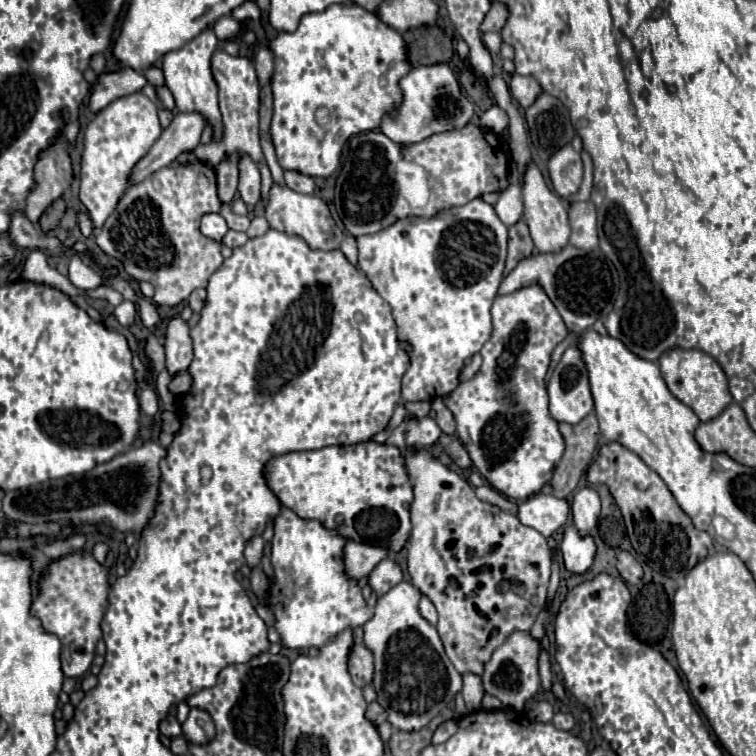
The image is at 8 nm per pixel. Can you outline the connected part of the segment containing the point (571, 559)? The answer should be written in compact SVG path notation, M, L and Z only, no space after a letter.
M567 525L561 541L561 555L567 571L585 573L595 557L595 543L591 535L581 535L575 525Z

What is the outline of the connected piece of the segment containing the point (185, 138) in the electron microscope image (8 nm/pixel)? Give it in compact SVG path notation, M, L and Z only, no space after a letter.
M197 111L177 113L171 125L161 133L159 141L151 147L151 153L147 153L147 157L135 167L135 183L143 181L157 169L171 165L181 153L193 151L199 145L205 125L205 117Z

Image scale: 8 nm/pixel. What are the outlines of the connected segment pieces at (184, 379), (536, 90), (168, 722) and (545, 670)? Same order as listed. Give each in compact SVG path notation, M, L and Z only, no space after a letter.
M188 372L178 373L169 384L169 390L175 395L183 395L187 393L193 383L193 379Z
M513 75L509 89L511 89L513 99L515 99L523 109L531 107L531 105L535 103L535 99L543 93L539 81L535 81L533 77L521 77L521 75Z
M167 715L167 717L159 723L159 731L161 731L165 737L177 737L177 735L181 735L181 725L179 725L179 721L177 721L173 715Z
M541 647L541 653L539 656L539 674L542 688L546 691L551 690L552 672L550 668L549 655L543 647Z

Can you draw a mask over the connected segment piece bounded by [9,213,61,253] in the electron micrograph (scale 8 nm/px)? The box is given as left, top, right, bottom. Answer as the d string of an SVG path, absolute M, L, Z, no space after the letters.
M13 213L9 235L11 235L11 241L13 241L15 245L25 247L25 249L41 247L41 249L45 249L47 253L59 253L59 251L61 251L59 239L47 237L47 235L39 235L37 229L27 221L27 217L25 217L25 215L19 215L19 213Z

